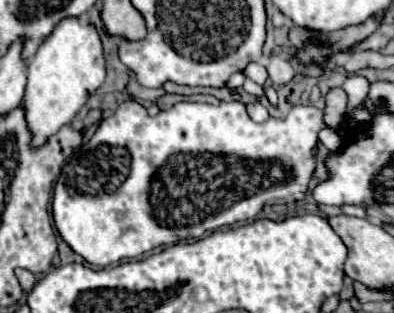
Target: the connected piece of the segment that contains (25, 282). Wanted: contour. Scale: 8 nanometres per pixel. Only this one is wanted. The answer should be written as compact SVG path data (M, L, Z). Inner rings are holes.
M16 269L16 277L18 277L18 281L20 281L22 291L30 291L30 289L34 287L34 283L36 283L34 275L32 275L30 271L26 271L26 269Z

